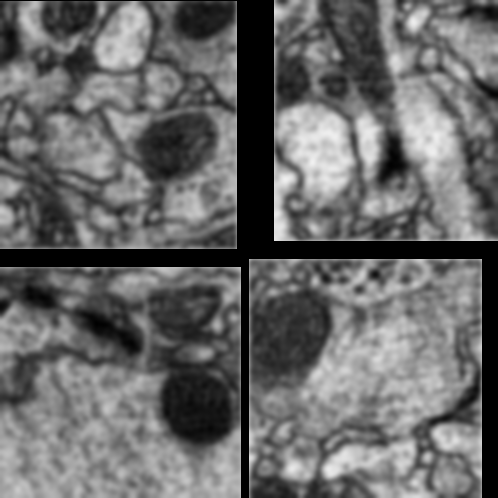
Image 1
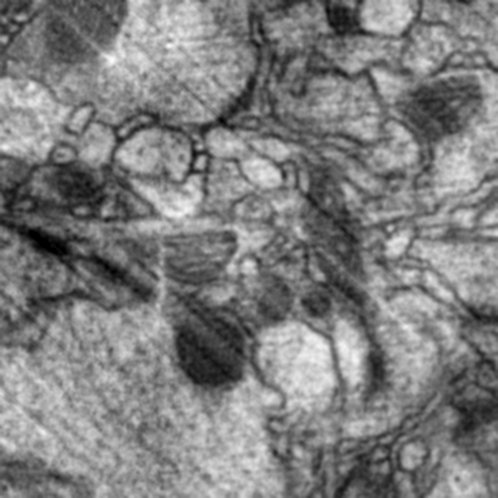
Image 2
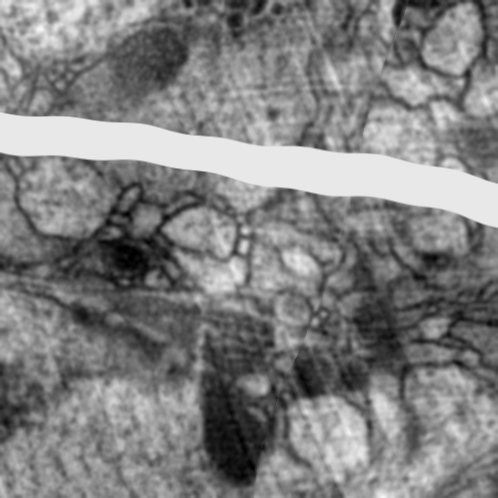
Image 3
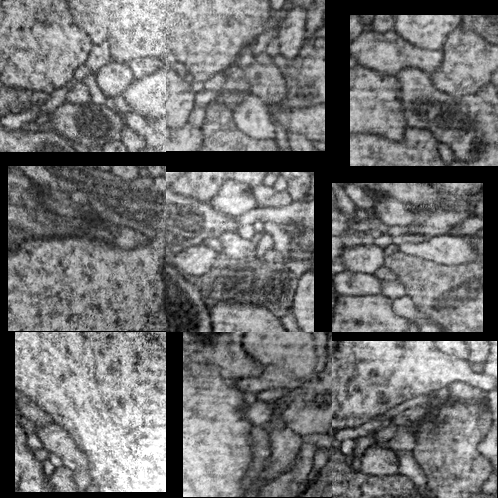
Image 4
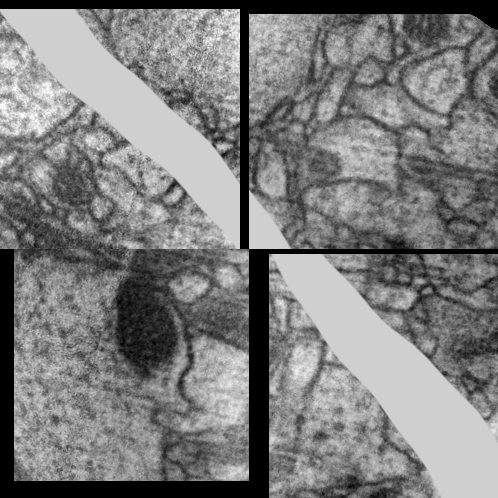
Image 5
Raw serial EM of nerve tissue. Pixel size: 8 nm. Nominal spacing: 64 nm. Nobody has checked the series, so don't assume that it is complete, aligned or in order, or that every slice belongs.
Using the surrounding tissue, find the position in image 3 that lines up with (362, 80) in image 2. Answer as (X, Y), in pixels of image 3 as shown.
(423, 115)

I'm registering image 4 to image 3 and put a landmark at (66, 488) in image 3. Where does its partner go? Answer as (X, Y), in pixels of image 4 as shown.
(28, 341)

